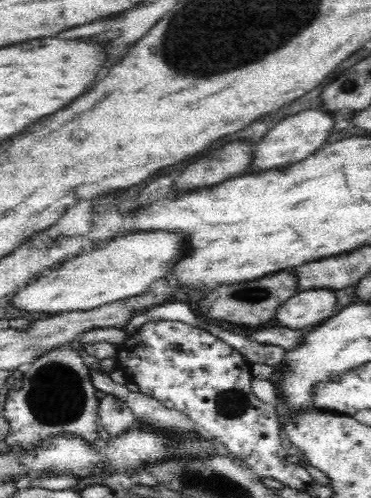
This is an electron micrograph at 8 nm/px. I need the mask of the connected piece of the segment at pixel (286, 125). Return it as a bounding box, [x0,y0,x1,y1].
[248,107,334,173]

